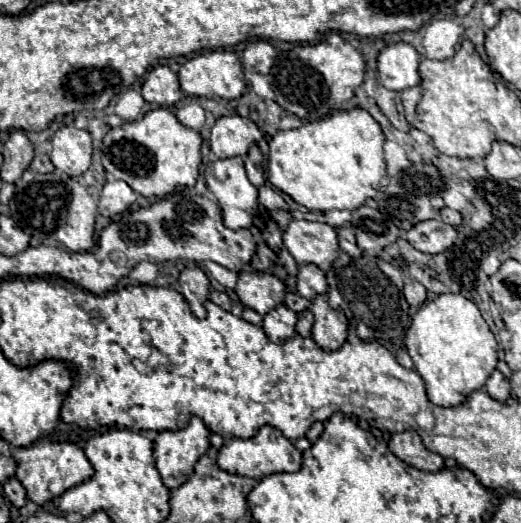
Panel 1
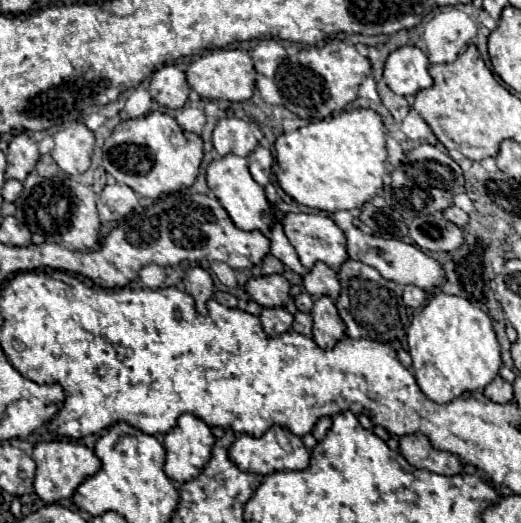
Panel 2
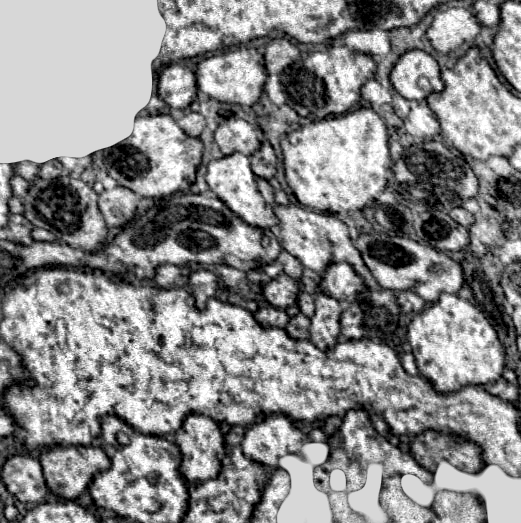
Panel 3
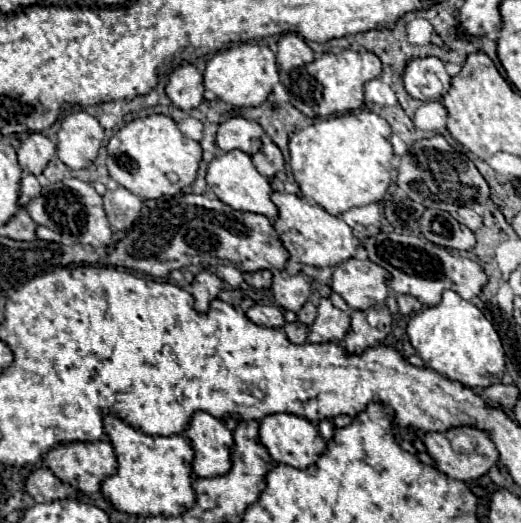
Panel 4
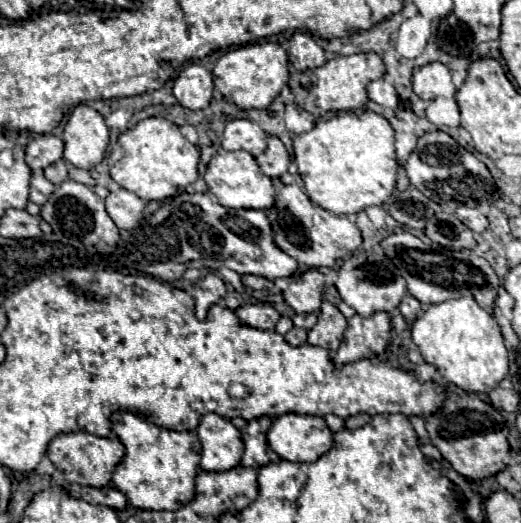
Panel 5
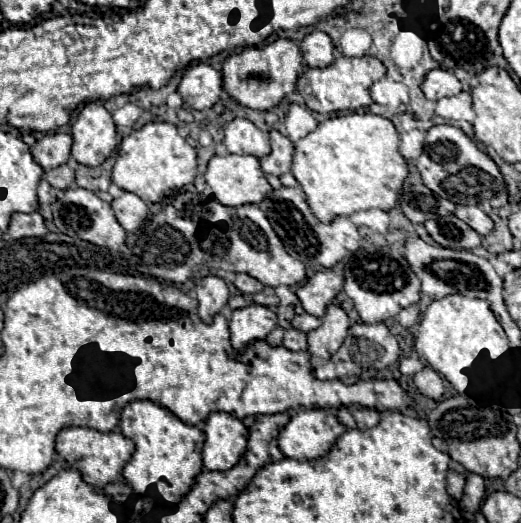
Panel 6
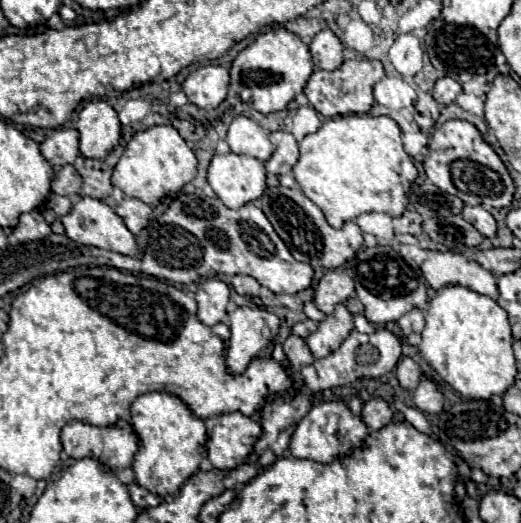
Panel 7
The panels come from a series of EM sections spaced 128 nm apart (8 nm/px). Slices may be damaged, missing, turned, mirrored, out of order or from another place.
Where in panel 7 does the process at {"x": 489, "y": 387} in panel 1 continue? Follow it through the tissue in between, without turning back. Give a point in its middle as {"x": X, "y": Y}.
{"x": 515, "y": 401}

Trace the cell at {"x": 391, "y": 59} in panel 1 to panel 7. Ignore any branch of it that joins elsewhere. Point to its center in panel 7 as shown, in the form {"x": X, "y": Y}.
{"x": 446, "y": 90}

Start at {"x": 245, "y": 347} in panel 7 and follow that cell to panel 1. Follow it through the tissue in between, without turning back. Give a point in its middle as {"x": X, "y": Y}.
{"x": 280, "y": 325}

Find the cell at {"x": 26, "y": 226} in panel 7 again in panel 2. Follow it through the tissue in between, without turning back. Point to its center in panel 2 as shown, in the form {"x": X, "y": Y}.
{"x": 12, "y": 233}

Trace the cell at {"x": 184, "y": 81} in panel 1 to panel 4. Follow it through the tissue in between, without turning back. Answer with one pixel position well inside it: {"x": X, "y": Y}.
{"x": 243, "y": 77}

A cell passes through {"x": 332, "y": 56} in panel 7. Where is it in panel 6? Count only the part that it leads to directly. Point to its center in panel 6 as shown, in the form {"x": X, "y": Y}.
{"x": 317, "y": 49}

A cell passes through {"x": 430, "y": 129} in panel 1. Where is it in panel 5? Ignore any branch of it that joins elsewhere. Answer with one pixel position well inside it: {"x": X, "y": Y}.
{"x": 501, "y": 122}

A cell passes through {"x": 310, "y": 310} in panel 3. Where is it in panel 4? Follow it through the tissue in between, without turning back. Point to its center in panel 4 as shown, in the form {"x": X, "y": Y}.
{"x": 308, "y": 315}

